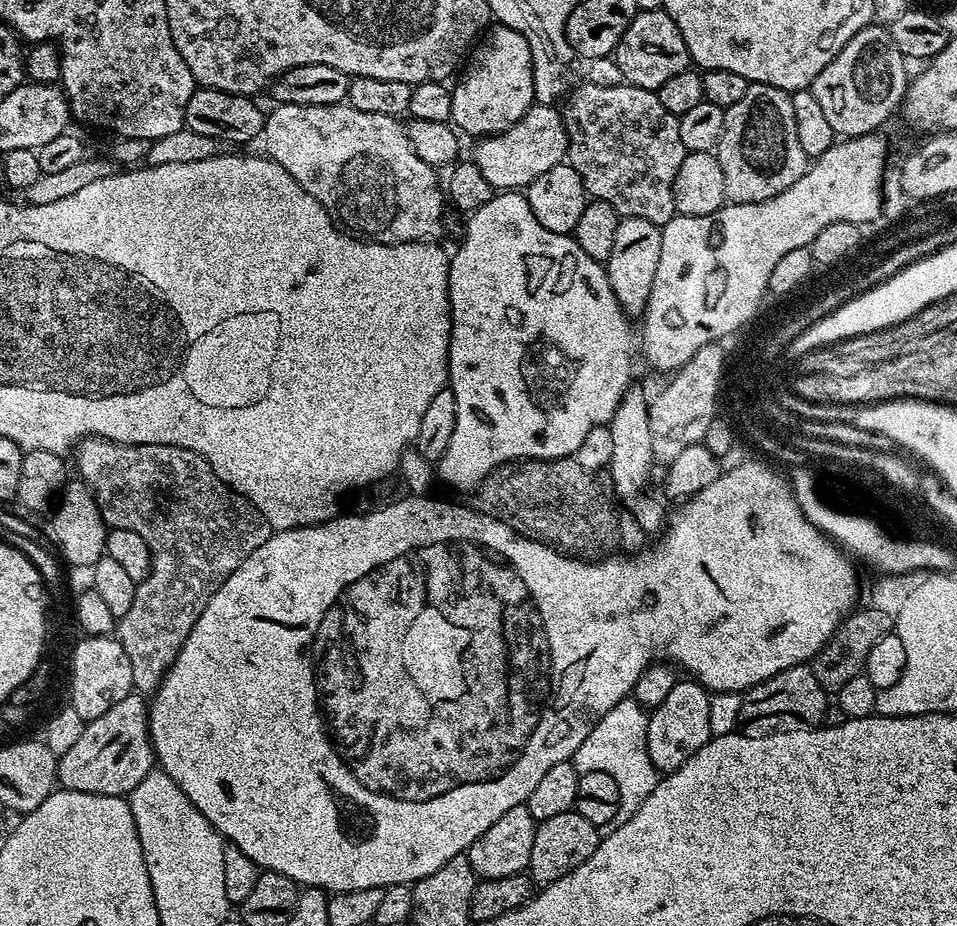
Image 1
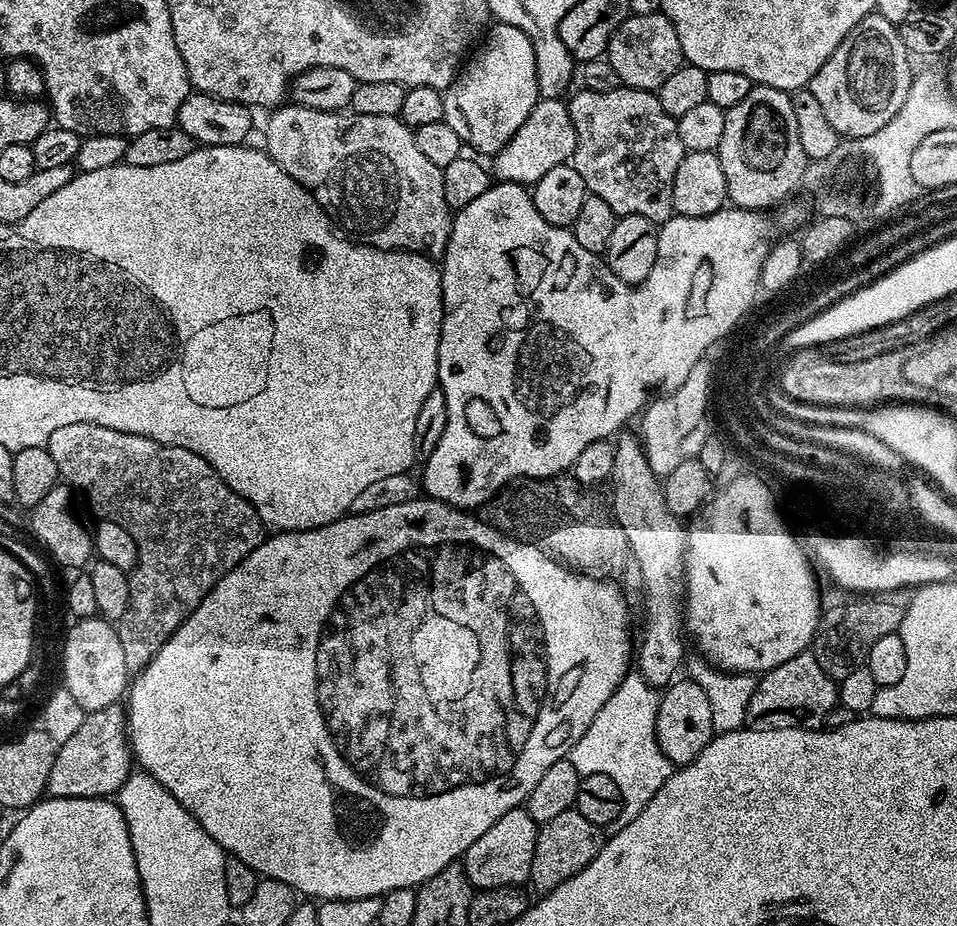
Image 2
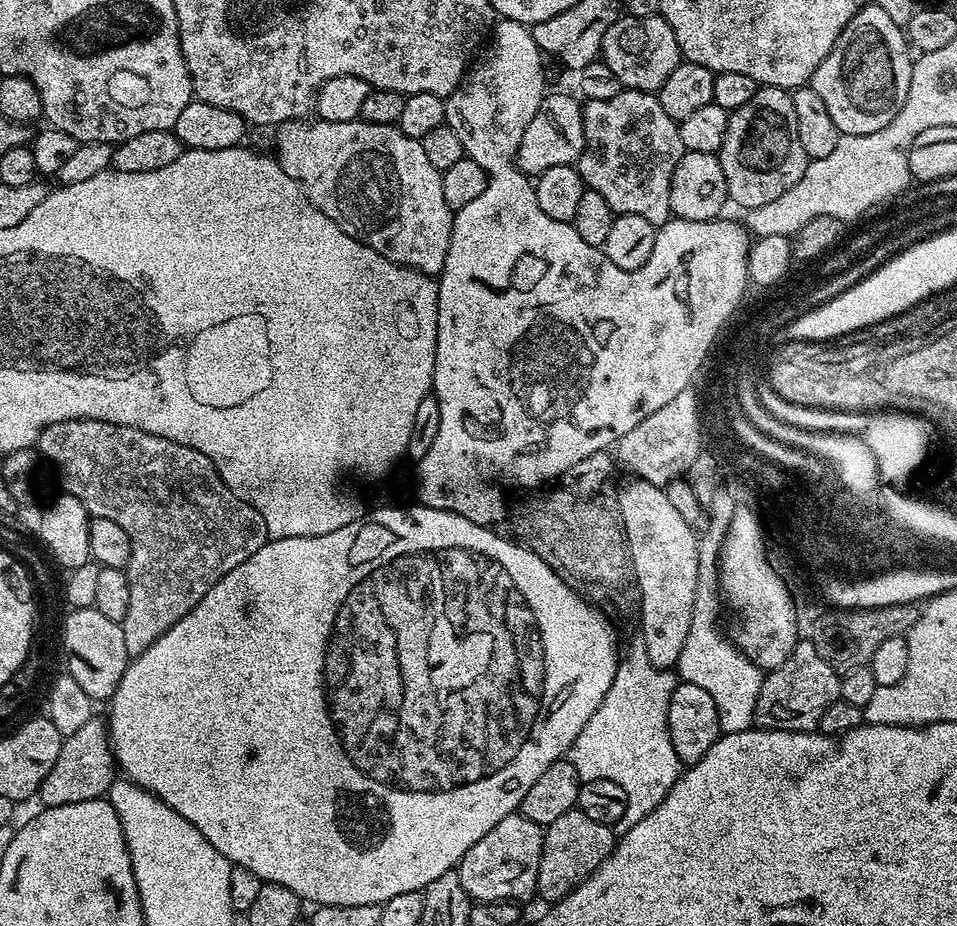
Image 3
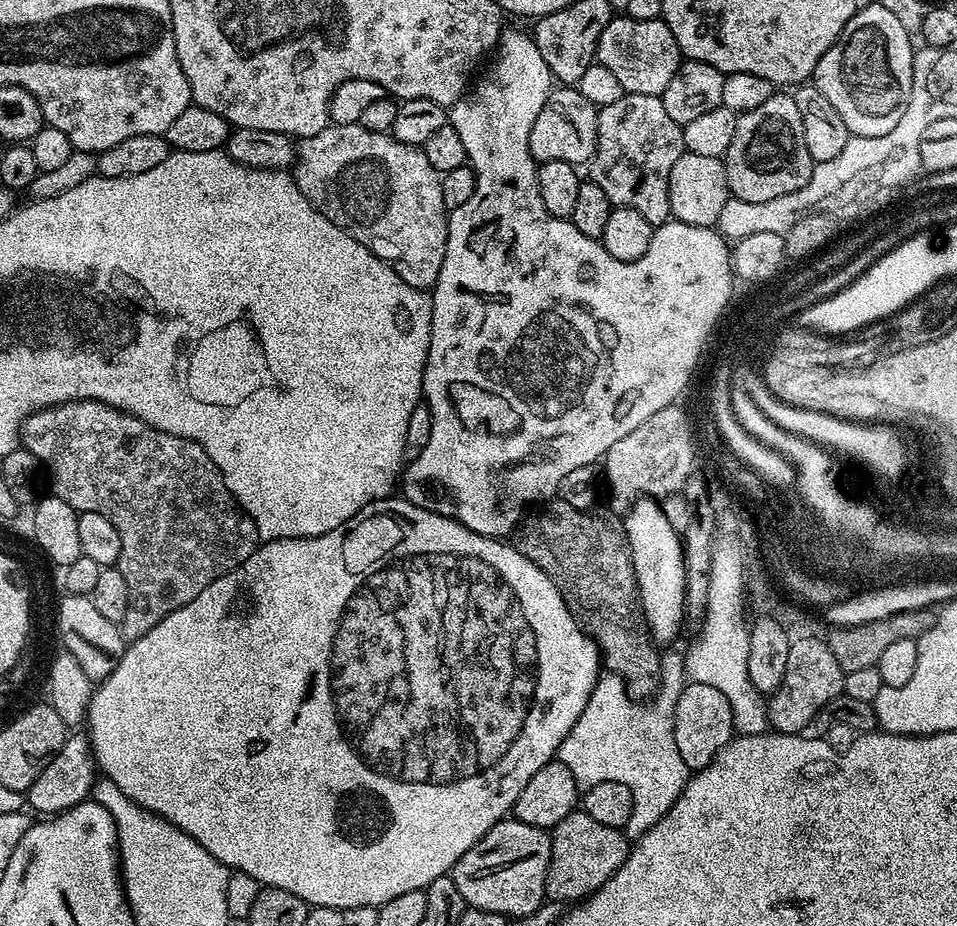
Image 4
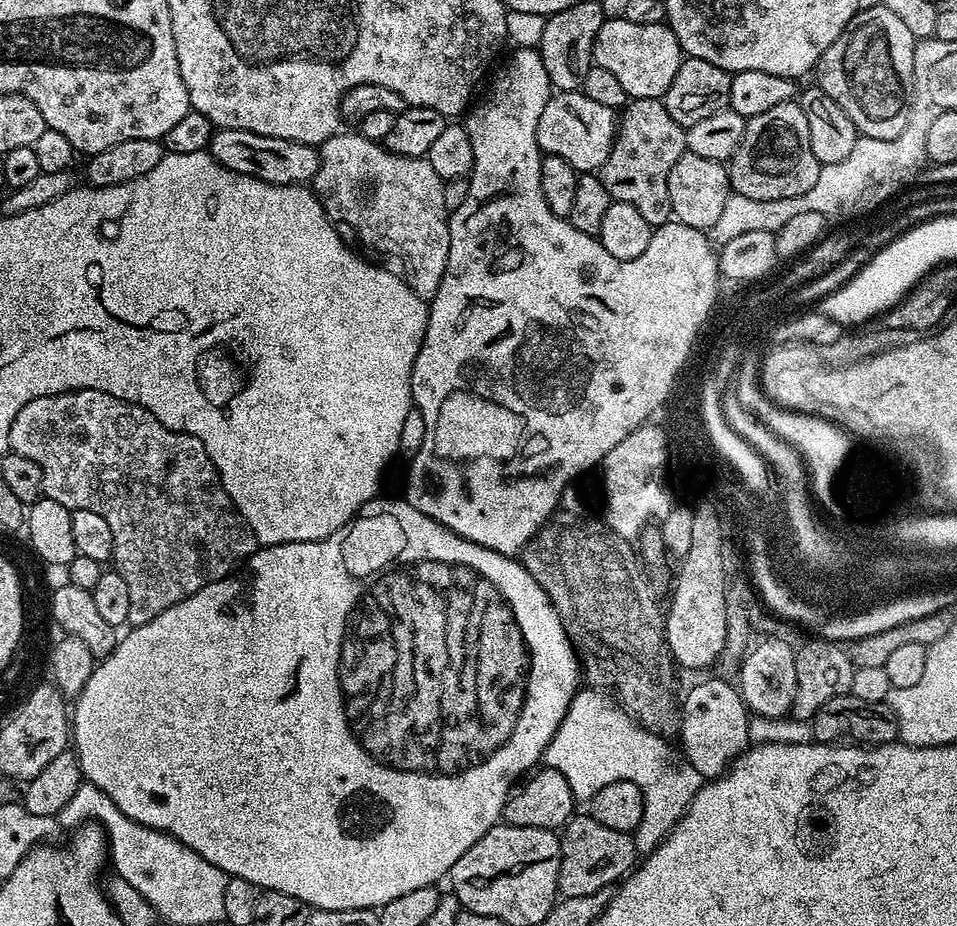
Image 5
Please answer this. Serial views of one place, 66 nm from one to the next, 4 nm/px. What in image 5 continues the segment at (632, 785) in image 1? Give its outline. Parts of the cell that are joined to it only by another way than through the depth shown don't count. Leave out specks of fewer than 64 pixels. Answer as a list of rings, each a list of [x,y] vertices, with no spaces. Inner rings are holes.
[[[584,688],[577,691],[542,758],[547,767],[565,775],[578,802],[591,800],[594,794],[602,790],[602,786],[610,782],[628,781],[638,786],[643,796],[642,821],[632,837],[637,855],[645,856],[653,852],[671,832],[673,825],[684,816],[688,805],[706,782],[705,777],[702,777],[694,767],[682,764],[676,766],[671,762],[672,752],[668,743],[669,741],[659,733],[651,732],[637,724],[605,691]]]

